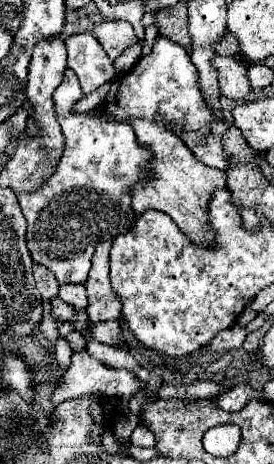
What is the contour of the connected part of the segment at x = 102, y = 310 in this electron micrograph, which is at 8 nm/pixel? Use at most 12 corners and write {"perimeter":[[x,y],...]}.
{"perimeter":[[110,242],[96,246],[90,276],[88,322],[114,320],[122,308],[110,290]]}

